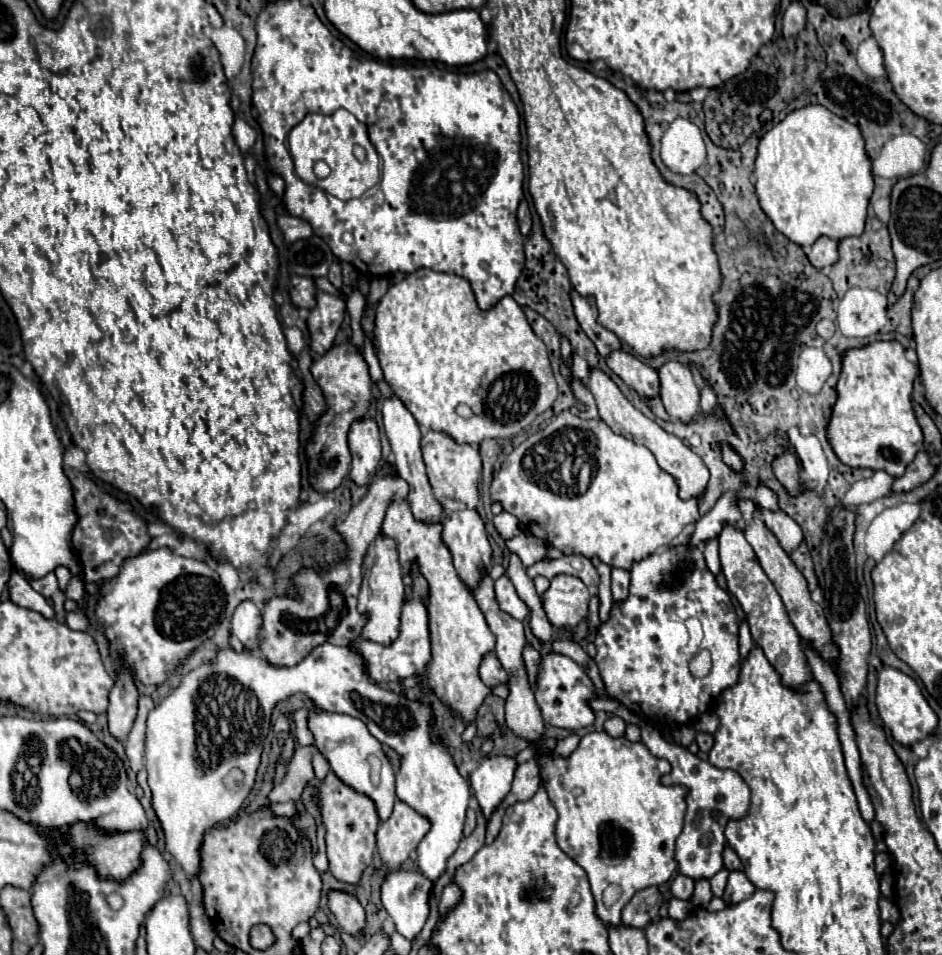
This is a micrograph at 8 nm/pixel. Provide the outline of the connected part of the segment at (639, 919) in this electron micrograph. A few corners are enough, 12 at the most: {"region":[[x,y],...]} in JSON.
{"region":[[640,890],[622,910],[622,924],[644,930],[662,906],[660,890]]}

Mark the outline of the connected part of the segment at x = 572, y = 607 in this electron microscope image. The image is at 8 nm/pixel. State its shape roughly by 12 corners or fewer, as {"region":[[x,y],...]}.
{"region":[[560,574],[542,594],[550,624],[586,618],[590,592],[580,578]]}

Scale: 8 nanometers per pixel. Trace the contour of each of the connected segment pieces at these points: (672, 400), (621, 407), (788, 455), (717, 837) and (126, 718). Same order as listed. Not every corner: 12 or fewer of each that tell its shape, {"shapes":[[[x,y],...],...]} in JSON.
{"shapes":[[[668,360],[658,370],[660,398],[672,420],[700,412],[688,366]],[[600,370],[590,392],[600,418],[644,444],[684,500],[704,500],[708,468],[680,438],[628,402]],[[786,450],[772,464],[790,494],[800,492],[800,462]],[[640,738],[672,766],[662,784],[688,788],[678,872],[712,880],[724,868],[724,828],[748,814],[744,780],[664,742]],[[122,668],[110,692],[108,732],[124,742],[138,708],[132,674]]]}

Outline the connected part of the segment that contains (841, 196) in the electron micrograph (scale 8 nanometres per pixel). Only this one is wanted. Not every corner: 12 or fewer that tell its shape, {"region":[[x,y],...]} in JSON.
{"region":[[824,106],[760,138],[756,194],[800,246],[864,232],[860,130]]}

